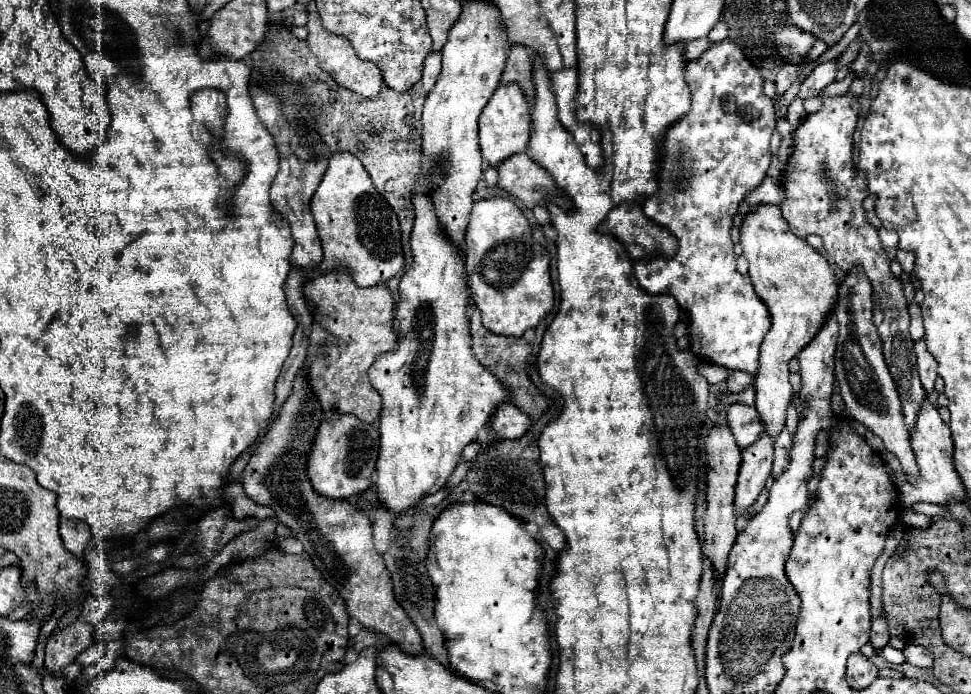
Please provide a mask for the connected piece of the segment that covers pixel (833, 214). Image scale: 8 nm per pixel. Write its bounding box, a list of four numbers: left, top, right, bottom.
[781,91,925,429]

